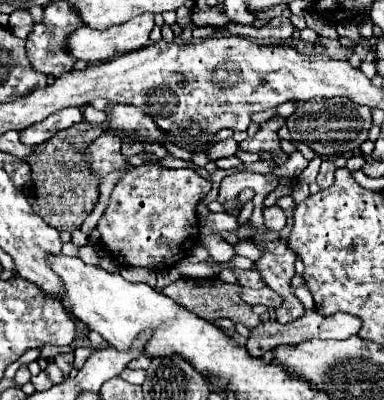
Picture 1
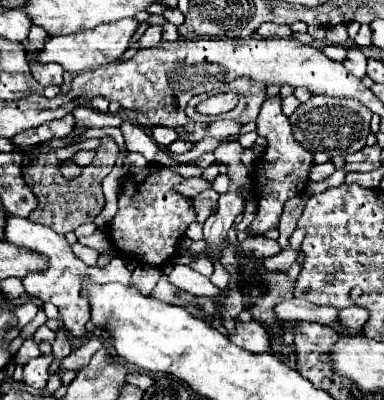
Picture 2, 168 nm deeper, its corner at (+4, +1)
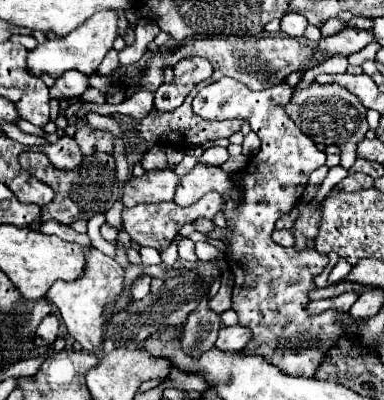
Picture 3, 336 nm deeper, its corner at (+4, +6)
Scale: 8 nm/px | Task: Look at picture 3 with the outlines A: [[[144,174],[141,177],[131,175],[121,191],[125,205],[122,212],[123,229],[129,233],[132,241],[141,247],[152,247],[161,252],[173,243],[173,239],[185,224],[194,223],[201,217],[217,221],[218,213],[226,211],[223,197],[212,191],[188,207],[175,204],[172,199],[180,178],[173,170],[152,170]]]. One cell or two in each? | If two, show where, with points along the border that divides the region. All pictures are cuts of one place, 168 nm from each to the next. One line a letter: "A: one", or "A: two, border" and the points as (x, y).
A: two, border (171, 200), (140, 202), (125, 208)

